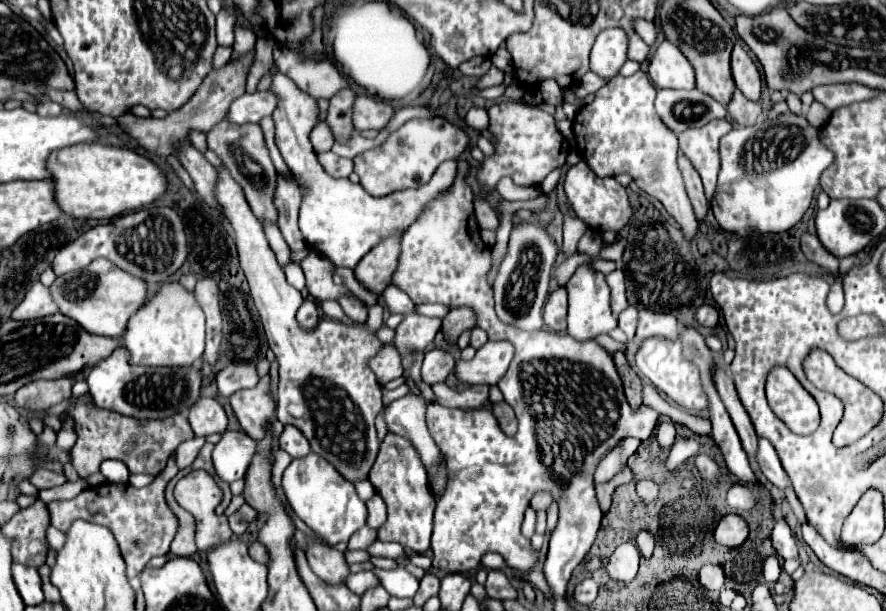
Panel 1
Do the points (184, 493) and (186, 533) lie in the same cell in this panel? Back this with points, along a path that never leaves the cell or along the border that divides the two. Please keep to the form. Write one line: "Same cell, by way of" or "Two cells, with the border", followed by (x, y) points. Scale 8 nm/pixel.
Two cells, with the border (186, 470), (185, 476), (177, 481), (173, 495), (179, 506), (193, 514), (195, 518), (195, 543), (197, 550)

